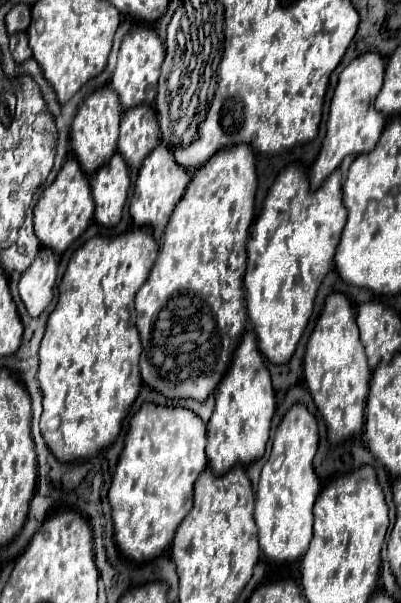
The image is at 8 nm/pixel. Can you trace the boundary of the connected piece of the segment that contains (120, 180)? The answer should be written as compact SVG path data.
M116 153L102 169L98 169L98 173L94 173L90 187L96 203L94 219L106 227L114 227L122 217L130 187L128 167L120 153Z

